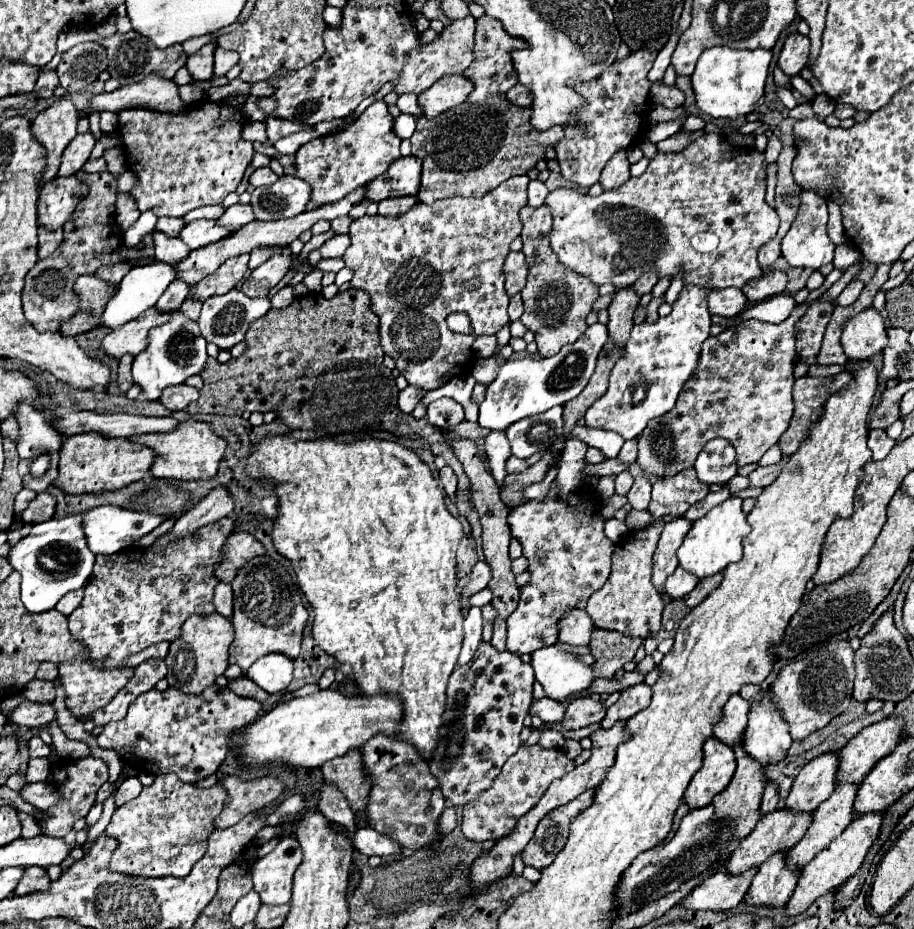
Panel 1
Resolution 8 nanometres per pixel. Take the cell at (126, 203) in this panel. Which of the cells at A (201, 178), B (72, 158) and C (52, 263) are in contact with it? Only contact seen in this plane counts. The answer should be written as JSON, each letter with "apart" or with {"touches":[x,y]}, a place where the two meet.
{"A":{"touches":[135,202]},"B":"apart","C":{"touches":[114,215]}}

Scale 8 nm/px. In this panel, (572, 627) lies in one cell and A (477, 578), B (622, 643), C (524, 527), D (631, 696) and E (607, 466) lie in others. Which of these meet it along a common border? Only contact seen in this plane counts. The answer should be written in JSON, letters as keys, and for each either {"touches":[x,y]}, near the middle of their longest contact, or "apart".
{"A":"apart","B":{"touches":[590,636]},"C":{"touches":[564,617]},"D":"apart","E":"apart"}

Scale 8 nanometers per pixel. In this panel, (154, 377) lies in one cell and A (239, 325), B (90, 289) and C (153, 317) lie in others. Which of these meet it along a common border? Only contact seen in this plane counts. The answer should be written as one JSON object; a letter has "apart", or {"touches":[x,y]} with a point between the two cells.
{"A":{"touches":[200,333]},"B":"apart","C":{"touches":[150,331]}}

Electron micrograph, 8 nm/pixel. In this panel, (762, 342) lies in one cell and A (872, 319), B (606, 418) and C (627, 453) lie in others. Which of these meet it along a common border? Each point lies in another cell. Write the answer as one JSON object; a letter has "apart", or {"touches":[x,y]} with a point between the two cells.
{"A":"apart","B":{"touches":[679,392]},"C":{"touches":[637,449]}}

